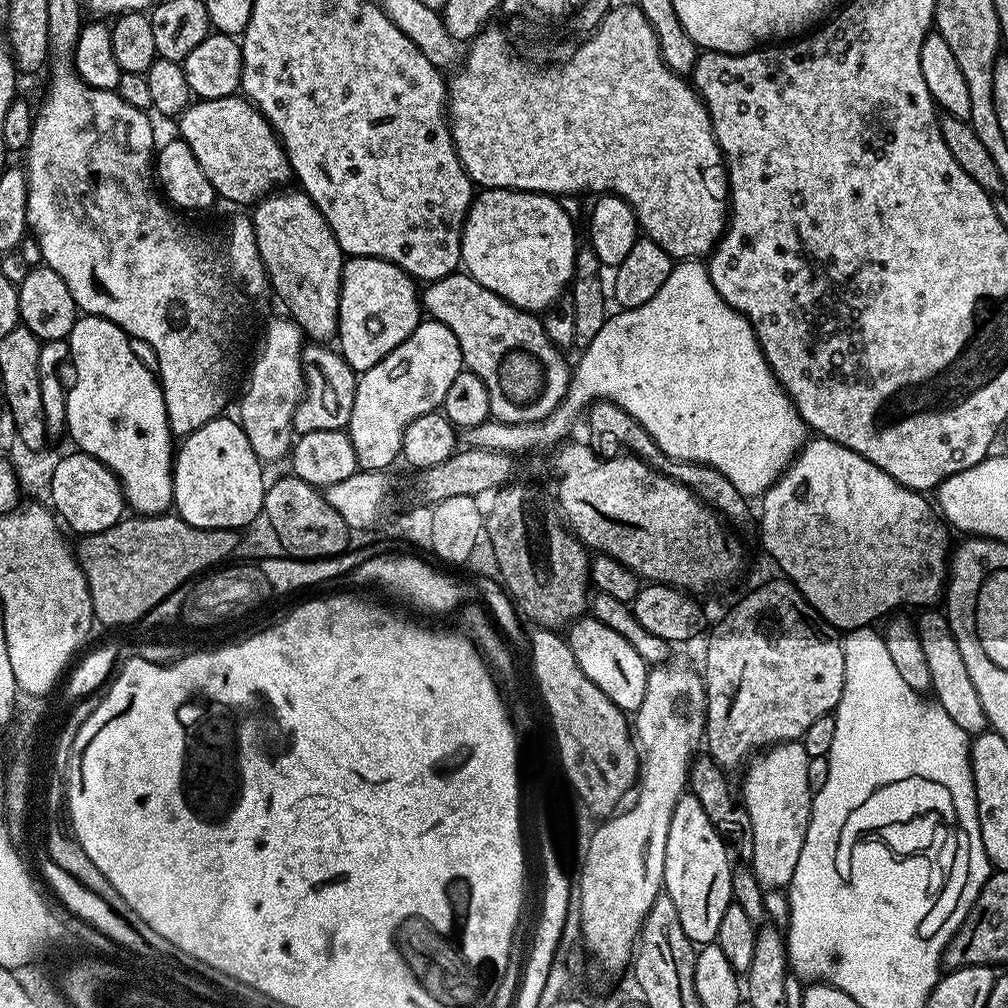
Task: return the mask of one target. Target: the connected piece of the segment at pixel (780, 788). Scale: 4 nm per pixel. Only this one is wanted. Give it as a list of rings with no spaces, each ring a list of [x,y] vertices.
[[[789,740],[786,744],[773,744],[771,748],[761,751],[747,765],[749,768],[744,776],[742,803],[750,814],[750,826],[754,826],[754,854],[750,867],[765,890],[787,889],[794,878],[794,866],[798,866],[798,854],[802,854],[802,842],[806,842],[806,830],[812,817],[813,798],[807,778],[808,760],[803,743],[800,740]]]

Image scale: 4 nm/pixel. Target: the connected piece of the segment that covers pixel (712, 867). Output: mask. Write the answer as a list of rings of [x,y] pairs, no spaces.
[[[691,794],[680,796],[666,838],[663,891],[678,909],[682,930],[686,930],[686,938],[690,938],[693,945],[703,946],[715,941],[722,914],[726,914],[726,906],[733,903],[731,874],[734,864],[728,861],[728,852],[730,856],[729,845],[719,828],[710,822],[706,810],[702,810],[702,802]]]

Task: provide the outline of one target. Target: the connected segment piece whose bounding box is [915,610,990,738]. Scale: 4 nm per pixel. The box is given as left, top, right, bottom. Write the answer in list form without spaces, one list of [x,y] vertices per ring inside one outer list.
[[[924,610],[915,621],[915,628],[918,641],[922,644],[922,651],[926,654],[927,665],[930,666],[930,678],[932,686],[931,695],[935,703],[950,714],[950,718],[958,725],[970,738],[975,738],[981,732],[989,731],[990,725],[986,718],[986,710],[982,710],[982,702],[978,694],[972,688],[970,674],[966,674],[966,661],[962,659],[962,653],[958,651],[958,642],[954,642],[954,634],[948,625],[947,615],[943,611]]]

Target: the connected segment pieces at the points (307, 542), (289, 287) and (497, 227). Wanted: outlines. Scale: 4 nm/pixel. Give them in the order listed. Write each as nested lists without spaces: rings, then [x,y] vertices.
[[[300,490],[304,492],[265,491],[263,516],[270,518],[278,534],[281,549],[289,557],[297,560],[318,560],[323,557],[337,557],[350,548],[348,536],[350,530],[342,522],[342,514],[326,502],[323,493],[318,490]]]
[[[277,190],[264,197],[251,209],[252,225],[254,226],[254,238],[258,242],[258,254],[264,263],[264,271],[268,278],[271,291],[276,291],[278,299],[284,303],[287,315],[294,321],[299,328],[304,331],[305,337],[312,342],[328,342],[328,340],[337,335],[336,327],[338,326],[338,310],[340,309],[340,279],[342,278],[342,270],[344,269],[344,261],[346,253],[338,246],[338,242],[334,238],[334,234],[330,230],[330,226],[326,222],[326,218],[318,210],[318,206],[311,200],[308,193],[303,190],[295,190],[296,192],[284,192],[288,190]]]
[[[485,188],[477,191],[464,220],[460,247],[463,271],[486,286],[486,290],[498,294],[523,312],[547,312],[571,285],[578,251],[576,228],[567,210],[560,204],[563,203],[557,197],[543,196],[541,192],[515,192],[513,188]]]

